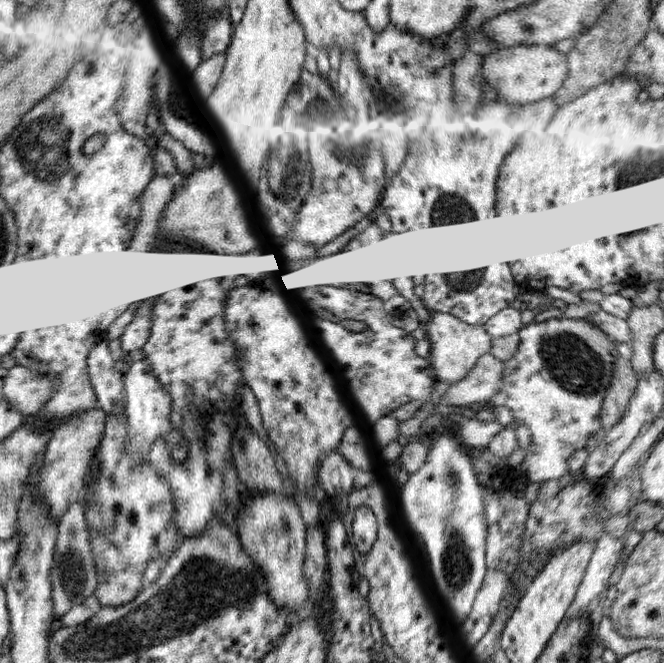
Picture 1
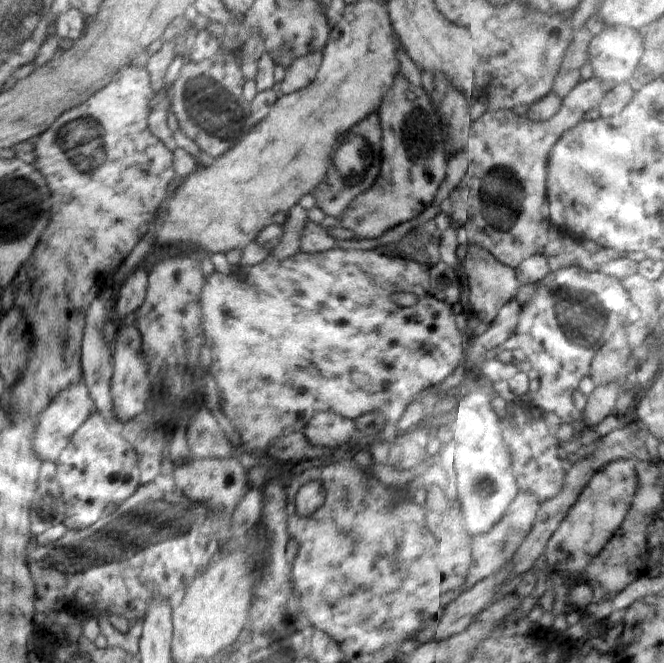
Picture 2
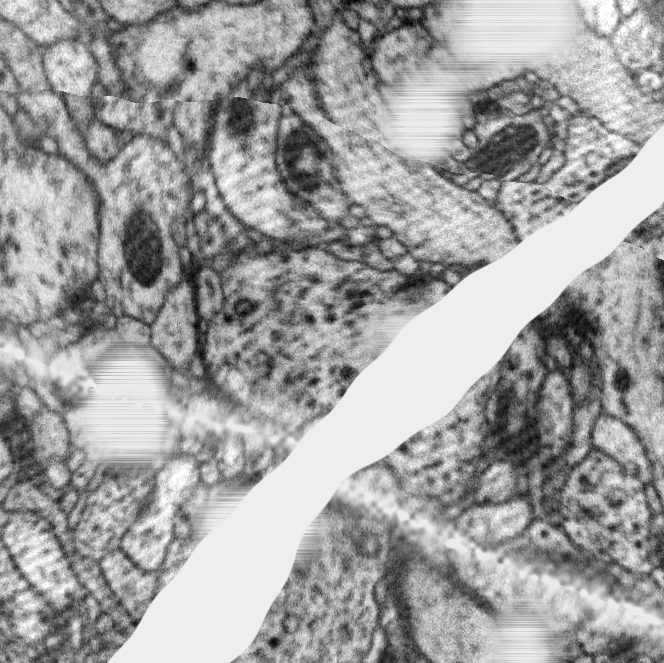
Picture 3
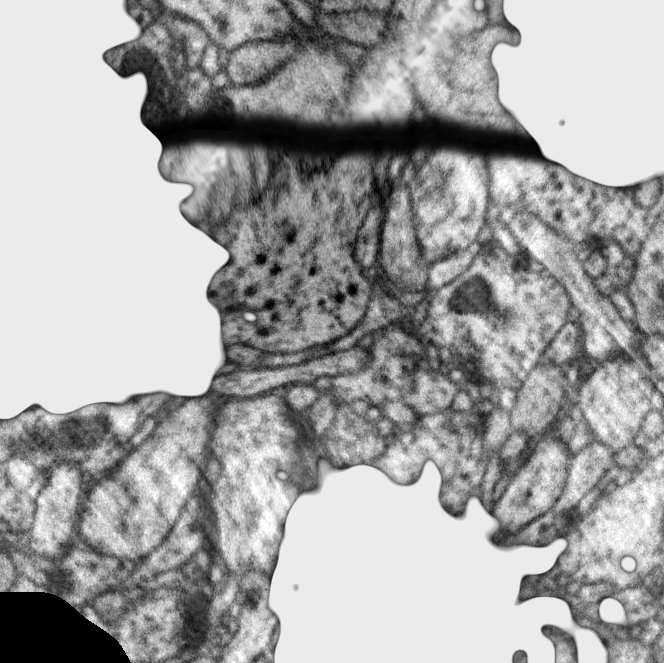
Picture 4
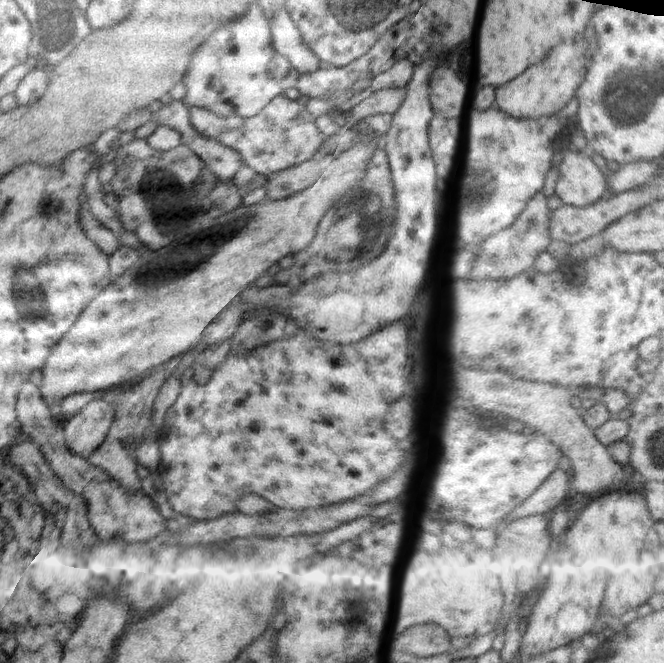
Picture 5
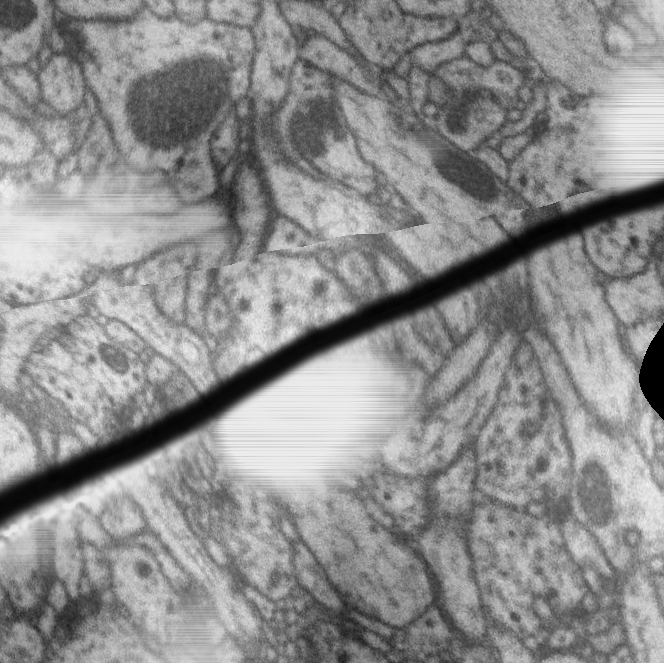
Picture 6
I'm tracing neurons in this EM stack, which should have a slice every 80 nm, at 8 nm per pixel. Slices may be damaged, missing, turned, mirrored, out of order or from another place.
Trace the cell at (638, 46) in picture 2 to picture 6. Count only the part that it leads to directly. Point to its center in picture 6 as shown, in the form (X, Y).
(61, 82)

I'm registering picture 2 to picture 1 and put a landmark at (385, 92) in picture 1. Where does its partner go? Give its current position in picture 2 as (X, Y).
(493, 71)

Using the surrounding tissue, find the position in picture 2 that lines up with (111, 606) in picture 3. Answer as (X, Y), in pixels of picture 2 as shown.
(516, 564)

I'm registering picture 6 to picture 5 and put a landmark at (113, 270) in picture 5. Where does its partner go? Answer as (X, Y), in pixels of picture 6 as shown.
(501, 172)

